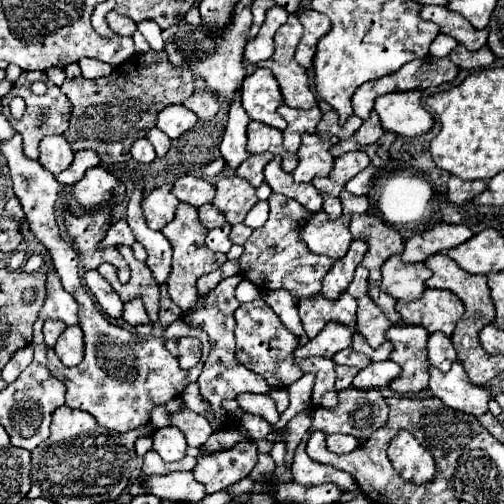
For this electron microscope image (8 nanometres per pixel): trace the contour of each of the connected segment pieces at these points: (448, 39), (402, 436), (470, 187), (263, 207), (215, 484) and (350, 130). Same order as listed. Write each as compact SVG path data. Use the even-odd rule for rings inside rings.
M438 34L436 40L434 40L432 46L430 46L430 54L432 54L432 56L448 56L450 50L454 50L456 46L458 46L458 42L456 42L452 36Z
M398 430L394 440L388 446L388 460L392 462L394 470L412 484L428 484L434 480L436 462L430 450L426 450L410 432Z
M450 176L446 198L448 198L452 204L462 204L462 202L466 202L466 200L472 200L474 196L478 196L478 194L484 192L484 190L486 190L486 180L466 182L466 180L460 180L460 178L456 178L456 176Z
M256 202L252 210L246 214L244 224L250 228L260 228L268 220L268 202Z
M242 440L226 452L200 452L200 456L196 458L194 476L206 486L206 492L212 494L250 476L256 460L256 444L252 440Z
M352 114L352 116L344 122L344 126L342 126L342 138L350 138L350 136L360 128L360 124L362 124L362 120Z

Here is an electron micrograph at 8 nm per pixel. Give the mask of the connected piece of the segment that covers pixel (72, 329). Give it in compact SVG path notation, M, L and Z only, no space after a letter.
M68 326L54 346L56 356L62 360L64 366L76 366L84 358L84 342L80 326Z

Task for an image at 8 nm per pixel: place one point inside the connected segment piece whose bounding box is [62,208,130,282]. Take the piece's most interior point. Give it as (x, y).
(87, 230)

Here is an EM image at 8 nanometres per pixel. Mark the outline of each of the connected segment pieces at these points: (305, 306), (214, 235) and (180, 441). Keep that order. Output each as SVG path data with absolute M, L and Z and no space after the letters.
M344 292L336 301L326 300L324 296L310 296L310 300L298 300L300 320L310 338L314 338L322 326L330 320L351 327L354 331L354 316L356 316L356 300Z
M226 224L224 228L218 228L218 230L210 230L208 240L206 240L208 248L214 250L214 252L224 252L226 254L232 246L232 240L228 238L228 234L230 234L230 224Z
M166 426L166 428L158 428L154 434L152 434L152 450L166 462L176 462L176 460L182 460L184 454L186 454L186 440L184 440L184 434L174 428L174 426Z

